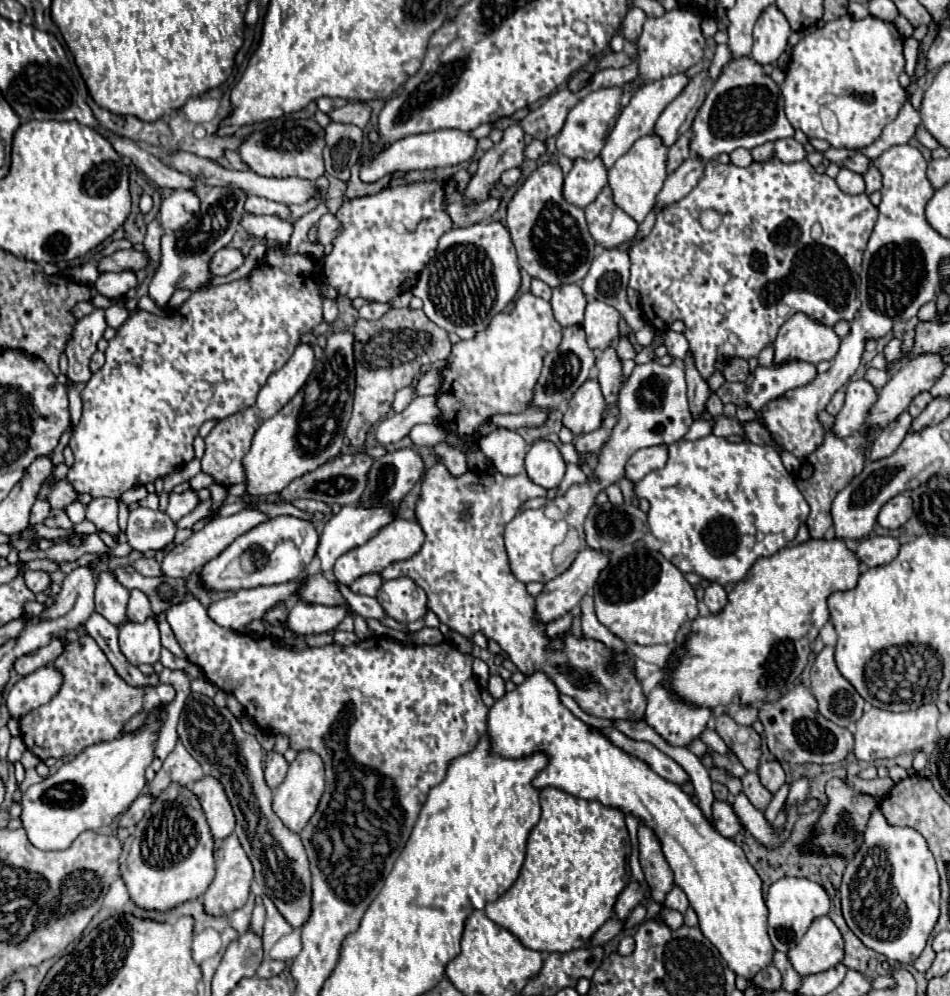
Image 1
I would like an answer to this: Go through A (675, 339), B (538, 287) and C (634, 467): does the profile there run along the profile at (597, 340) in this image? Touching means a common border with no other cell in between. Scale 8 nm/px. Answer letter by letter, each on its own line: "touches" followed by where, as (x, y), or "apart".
A: apart
B: apart
C: apart

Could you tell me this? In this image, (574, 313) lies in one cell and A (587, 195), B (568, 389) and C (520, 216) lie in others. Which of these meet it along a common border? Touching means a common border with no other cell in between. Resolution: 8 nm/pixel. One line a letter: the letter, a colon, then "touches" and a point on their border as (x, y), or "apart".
A: apart
B: touches (572, 324)
C: touches (566, 283)

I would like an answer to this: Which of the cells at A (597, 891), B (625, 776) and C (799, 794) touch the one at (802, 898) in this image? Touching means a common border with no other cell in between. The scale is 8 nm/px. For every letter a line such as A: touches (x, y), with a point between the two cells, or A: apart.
A: apart
B: touches (767, 925)
C: apart

